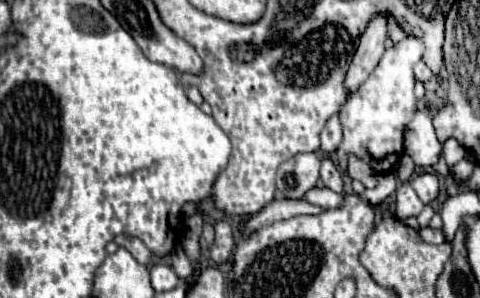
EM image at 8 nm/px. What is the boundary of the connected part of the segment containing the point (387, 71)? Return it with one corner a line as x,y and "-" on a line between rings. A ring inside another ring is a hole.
406,36
402,42
394,44
384,52
376,70
346,102
346,106
340,112
344,140
336,150
338,166
342,170
346,170
350,152
356,154
358,158
364,158
374,172
388,172
394,168
394,164
402,154
404,128
416,112
414,64
422,58
422,54
424,54
424,42
420,42
420,38
416,36

